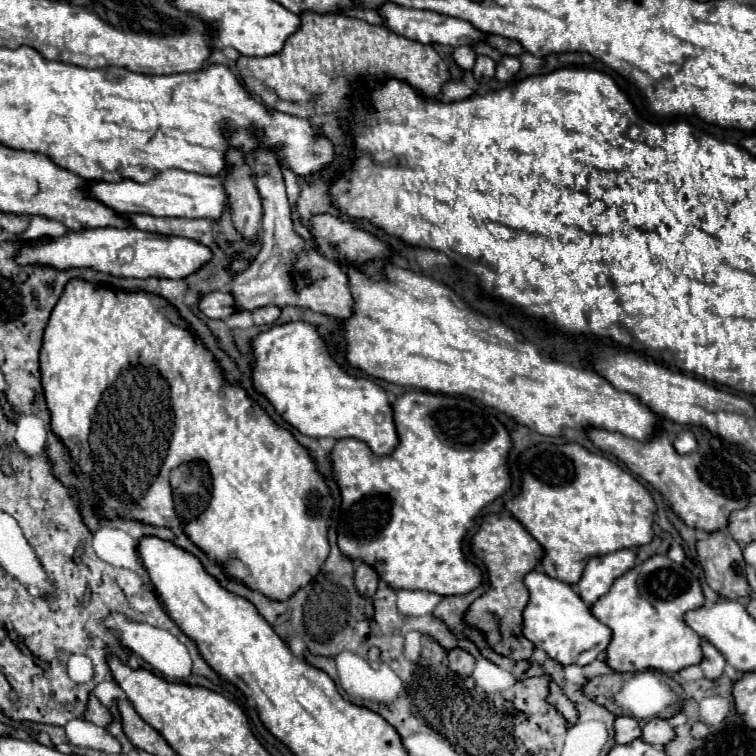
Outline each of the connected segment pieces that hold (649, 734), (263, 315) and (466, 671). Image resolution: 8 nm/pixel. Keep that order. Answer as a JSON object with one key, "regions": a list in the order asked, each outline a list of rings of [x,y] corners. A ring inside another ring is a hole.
{"regions":[[[[654,718],[650,720],[646,726],[644,726],[644,740],[648,744],[656,744],[656,748],[662,748],[666,746],[670,740],[674,740],[676,732],[674,728],[666,722],[666,720],[660,720],[660,718]]],[[[264,306],[264,308],[256,308],[252,314],[254,314],[256,324],[274,324],[280,316],[280,308],[278,306]]],[[[452,648],[448,652],[448,664],[450,664],[450,668],[456,674],[460,674],[460,676],[466,678],[466,676],[472,674],[472,670],[476,666],[476,660],[474,660],[474,656],[468,650],[464,650],[464,648]]]]}

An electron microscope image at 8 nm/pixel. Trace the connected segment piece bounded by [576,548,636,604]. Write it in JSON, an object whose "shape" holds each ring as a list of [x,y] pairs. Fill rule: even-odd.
{"shape":[[[630,548],[606,556],[594,556],[592,560],[588,560],[582,580],[576,586],[580,598],[588,604],[594,604],[600,596],[604,596],[610,590],[616,578],[620,578],[634,566],[636,566],[636,552]]]}

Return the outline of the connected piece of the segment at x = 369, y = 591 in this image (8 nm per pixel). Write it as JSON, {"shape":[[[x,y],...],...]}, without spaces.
{"shape":[[[358,562],[358,564],[356,564],[354,582],[356,582],[356,588],[358,588],[358,592],[360,592],[362,596],[372,596],[372,594],[376,592],[376,588],[378,588],[380,578],[378,578],[376,570],[374,570],[370,564]]]}

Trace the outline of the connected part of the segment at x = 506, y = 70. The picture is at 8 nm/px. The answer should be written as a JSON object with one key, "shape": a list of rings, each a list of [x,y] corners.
{"shape":[[[504,56],[496,66],[496,80],[510,82],[520,72],[520,60],[516,56]]]}

